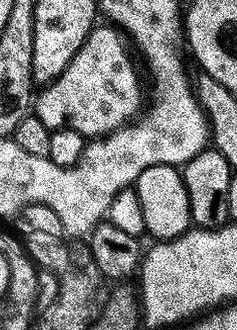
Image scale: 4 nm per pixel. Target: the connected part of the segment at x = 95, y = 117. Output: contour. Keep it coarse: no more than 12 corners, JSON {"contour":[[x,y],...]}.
{"contour":[[93,29],[35,117],[103,139],[146,101],[125,34]]}

